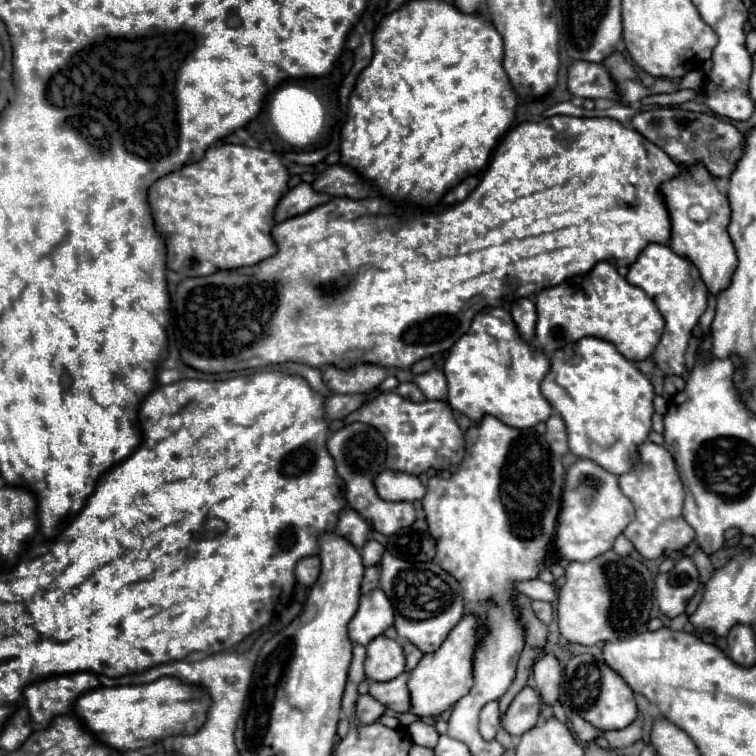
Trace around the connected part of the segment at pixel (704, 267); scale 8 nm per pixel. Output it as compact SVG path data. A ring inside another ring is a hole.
M701 165L687 167L683 175L663 183L661 191L671 215L671 249L699 269L701 279L711 295L719 295L731 285L731 277L737 267L737 253L727 233L731 219L727 197L719 193L713 177Z

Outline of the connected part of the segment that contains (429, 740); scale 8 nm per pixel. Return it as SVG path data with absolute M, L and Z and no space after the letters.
M415 721L415 723L411 723L411 725L407 727L407 731L409 731L409 735L411 735L411 741L417 743L417 745L421 745L421 747L433 749L435 743L437 743L437 739L439 739L437 729L435 729L431 723L425 723L425 721Z

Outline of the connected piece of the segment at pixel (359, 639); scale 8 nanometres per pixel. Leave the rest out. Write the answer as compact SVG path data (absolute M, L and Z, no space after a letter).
M373 589L361 595L359 609L349 623L349 639L353 643L369 645L371 639L383 635L393 625L393 607L383 589Z

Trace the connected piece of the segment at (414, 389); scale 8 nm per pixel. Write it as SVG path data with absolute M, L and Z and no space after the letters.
M401 383L397 387L397 393L403 395L405 399L411 399L411 401L425 401L425 395L419 391L419 387L415 383Z

